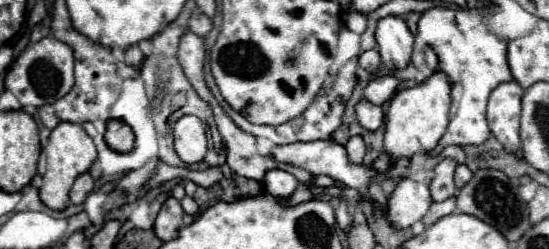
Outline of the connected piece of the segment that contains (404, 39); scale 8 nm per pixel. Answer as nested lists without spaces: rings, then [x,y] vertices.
[[[384,17],[378,21],[376,43],[384,67],[396,71],[410,63],[414,35],[400,17]]]

